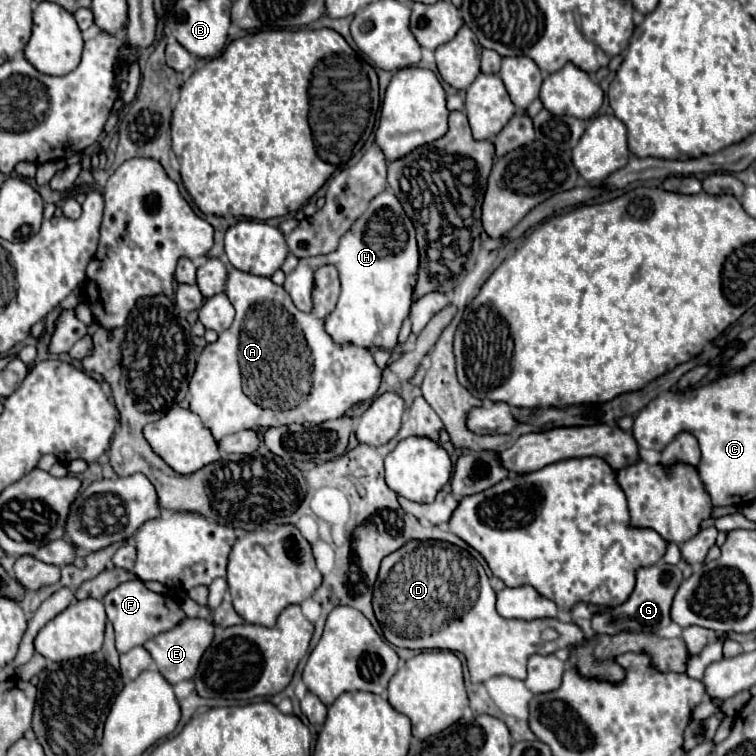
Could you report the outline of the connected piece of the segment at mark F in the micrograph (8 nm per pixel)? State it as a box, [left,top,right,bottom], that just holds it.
[103,579,187,653]

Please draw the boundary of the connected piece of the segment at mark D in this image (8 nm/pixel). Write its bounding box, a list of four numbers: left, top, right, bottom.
[373,539,583,683]

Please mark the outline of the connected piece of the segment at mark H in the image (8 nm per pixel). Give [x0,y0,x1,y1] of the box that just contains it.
[283,191,419,351]

